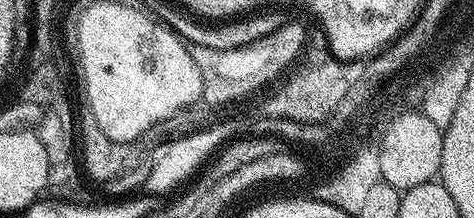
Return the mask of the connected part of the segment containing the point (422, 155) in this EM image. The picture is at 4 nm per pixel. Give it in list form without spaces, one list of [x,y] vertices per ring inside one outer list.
[[[406,112],[390,122],[383,136],[380,153],[380,181],[391,184],[391,188],[402,192],[415,188],[419,184],[434,181],[441,173],[443,160],[442,127],[431,124],[427,116],[420,112]]]

